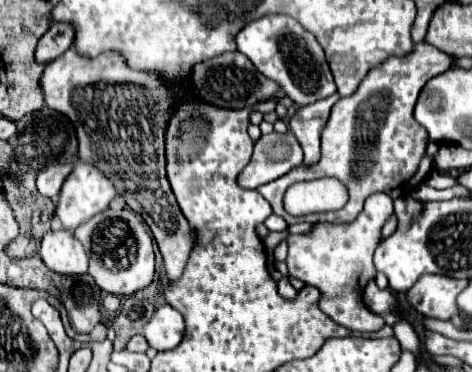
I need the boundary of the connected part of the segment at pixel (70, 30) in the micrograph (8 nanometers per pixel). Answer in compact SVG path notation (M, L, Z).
M66 21L52 23L48 33L38 41L36 61L50 63L56 57L60 57L66 49L70 49L72 43L74 43L74 27Z

